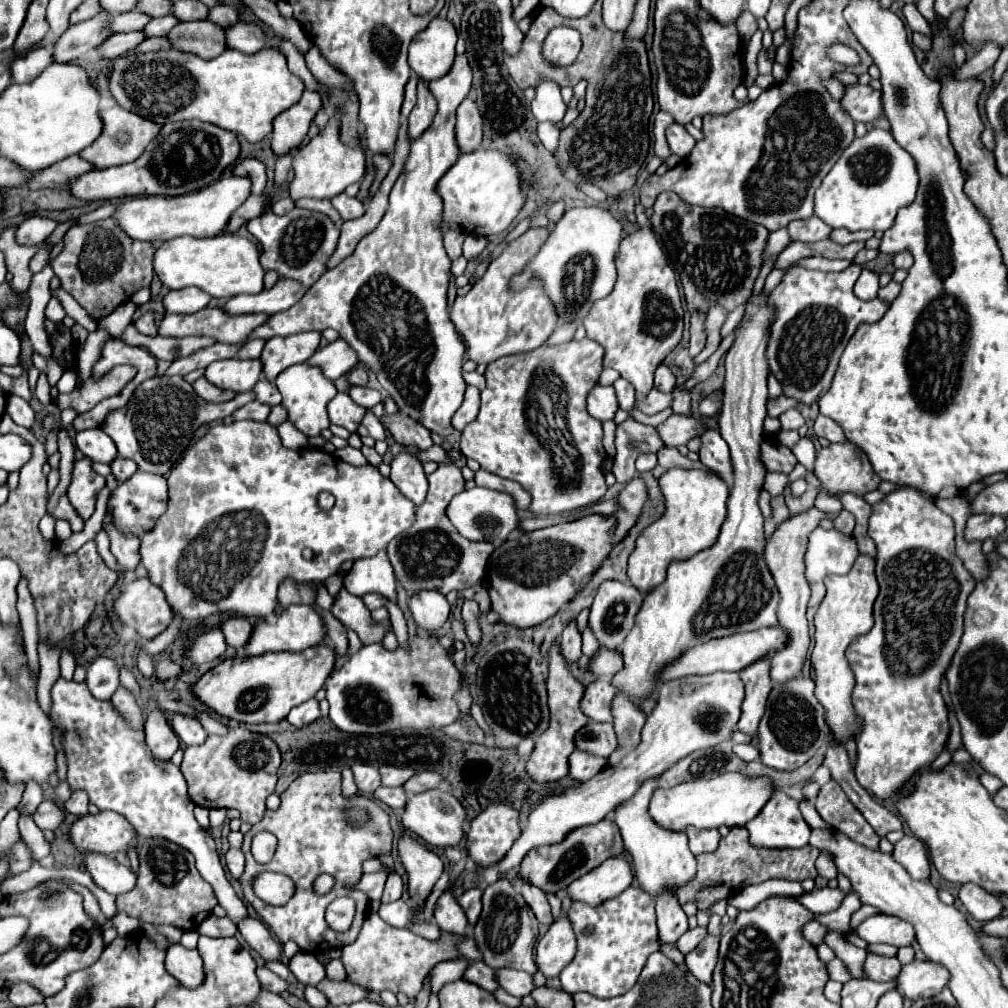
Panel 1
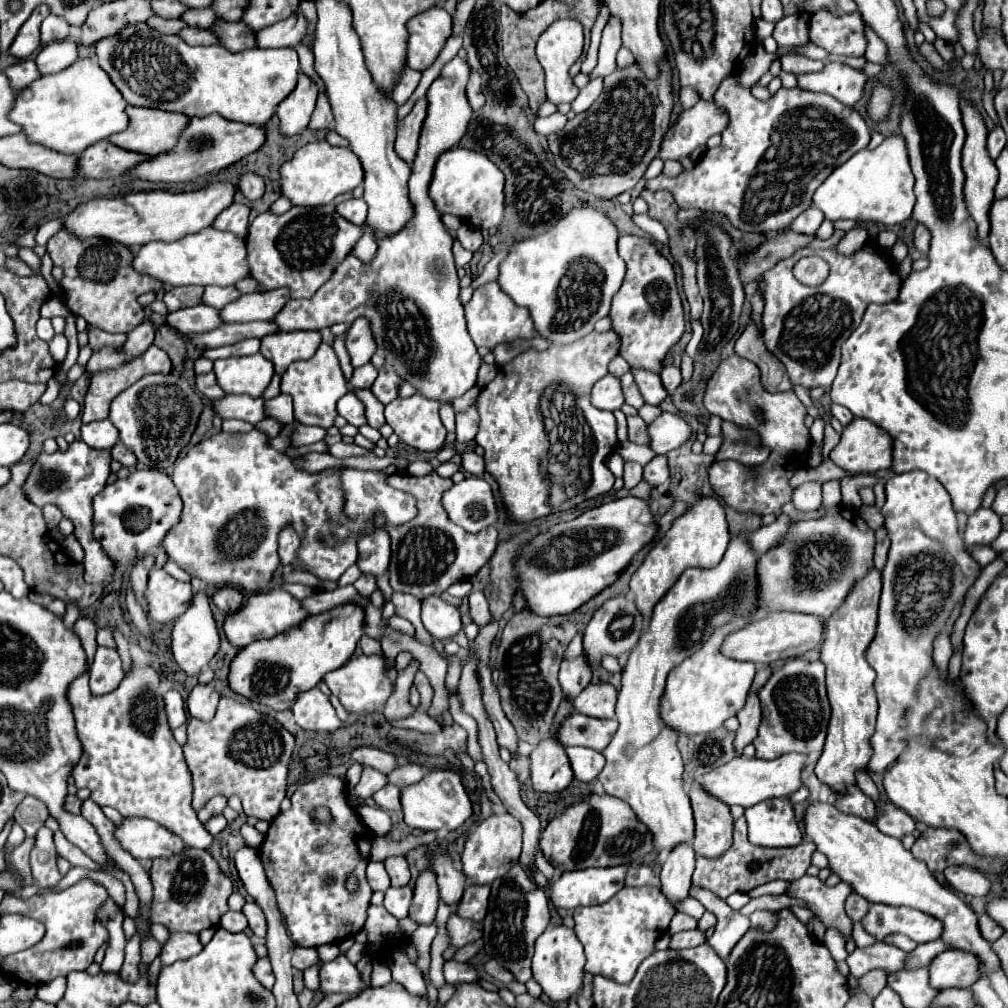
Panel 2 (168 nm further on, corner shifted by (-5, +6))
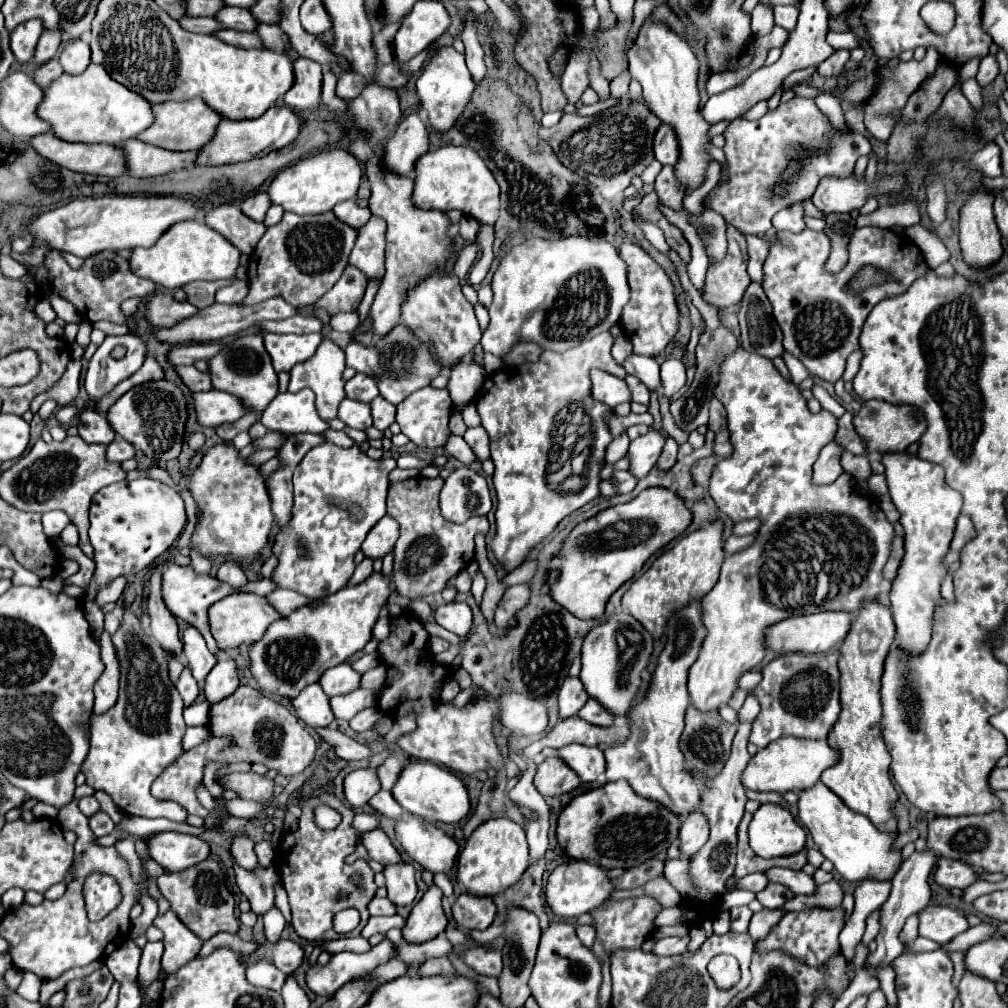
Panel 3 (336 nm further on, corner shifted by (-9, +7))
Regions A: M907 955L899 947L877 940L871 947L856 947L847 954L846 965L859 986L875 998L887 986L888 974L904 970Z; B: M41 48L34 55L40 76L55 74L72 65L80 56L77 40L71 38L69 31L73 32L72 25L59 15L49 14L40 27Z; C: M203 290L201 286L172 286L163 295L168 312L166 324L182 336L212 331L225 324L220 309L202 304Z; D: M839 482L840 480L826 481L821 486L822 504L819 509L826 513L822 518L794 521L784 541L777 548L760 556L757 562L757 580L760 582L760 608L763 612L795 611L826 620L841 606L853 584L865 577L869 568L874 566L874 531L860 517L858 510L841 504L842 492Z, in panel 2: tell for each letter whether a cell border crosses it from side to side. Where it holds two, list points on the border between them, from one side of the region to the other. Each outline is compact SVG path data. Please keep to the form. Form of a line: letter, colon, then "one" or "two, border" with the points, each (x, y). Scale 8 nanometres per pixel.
A: two, border (888, 973), (882, 968), (877, 967), (865, 972), (858, 979)
B: two, border (71, 38), (56, 40), (42, 45)
C: two, border (201, 304), (182, 307), (168, 313)
D: one

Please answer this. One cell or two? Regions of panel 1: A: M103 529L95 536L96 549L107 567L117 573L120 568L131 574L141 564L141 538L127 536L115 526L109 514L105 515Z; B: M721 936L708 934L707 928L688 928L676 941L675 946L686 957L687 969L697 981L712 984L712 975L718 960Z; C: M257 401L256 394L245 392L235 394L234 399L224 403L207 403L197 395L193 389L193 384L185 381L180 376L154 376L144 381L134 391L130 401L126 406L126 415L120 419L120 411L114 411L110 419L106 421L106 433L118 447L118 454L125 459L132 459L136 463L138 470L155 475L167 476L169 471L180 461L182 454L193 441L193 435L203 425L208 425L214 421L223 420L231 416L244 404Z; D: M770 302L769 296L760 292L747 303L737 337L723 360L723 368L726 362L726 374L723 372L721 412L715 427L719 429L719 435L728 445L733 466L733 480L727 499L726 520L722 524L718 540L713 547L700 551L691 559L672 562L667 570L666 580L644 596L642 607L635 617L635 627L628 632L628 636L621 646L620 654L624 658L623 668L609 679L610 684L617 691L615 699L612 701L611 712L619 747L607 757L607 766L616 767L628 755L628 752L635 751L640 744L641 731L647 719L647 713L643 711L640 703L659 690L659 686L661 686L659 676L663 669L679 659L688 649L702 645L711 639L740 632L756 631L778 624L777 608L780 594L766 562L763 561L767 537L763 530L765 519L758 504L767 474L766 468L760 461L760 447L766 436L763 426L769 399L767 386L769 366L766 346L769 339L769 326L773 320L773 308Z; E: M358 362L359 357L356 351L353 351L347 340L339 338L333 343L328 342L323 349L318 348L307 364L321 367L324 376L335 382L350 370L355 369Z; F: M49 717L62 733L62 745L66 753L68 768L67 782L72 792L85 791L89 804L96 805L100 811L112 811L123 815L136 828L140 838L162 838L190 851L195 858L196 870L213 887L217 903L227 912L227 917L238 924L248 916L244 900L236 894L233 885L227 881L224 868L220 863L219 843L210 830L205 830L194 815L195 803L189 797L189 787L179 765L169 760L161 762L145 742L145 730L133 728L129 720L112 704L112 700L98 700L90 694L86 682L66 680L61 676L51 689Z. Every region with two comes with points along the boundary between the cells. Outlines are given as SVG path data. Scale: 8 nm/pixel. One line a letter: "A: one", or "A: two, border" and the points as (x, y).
A: two, border (103, 528), (109, 540), (109, 550), (121, 567)
B: two, border (708, 934), (696, 946), (685, 955)
C: one
D: one
E: one
F: one

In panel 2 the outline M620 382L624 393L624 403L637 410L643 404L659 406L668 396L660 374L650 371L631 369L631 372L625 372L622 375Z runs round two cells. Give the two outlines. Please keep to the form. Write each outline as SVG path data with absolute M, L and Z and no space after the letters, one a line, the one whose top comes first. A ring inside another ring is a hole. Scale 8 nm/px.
M631 369L634 381L643 397L644 404L659 406L668 396L668 391L663 387L660 374L650 371Z
M625 372L620 378L620 382L624 393L624 403L627 403L627 405L637 410L640 409L644 404L644 400L634 381L633 373Z

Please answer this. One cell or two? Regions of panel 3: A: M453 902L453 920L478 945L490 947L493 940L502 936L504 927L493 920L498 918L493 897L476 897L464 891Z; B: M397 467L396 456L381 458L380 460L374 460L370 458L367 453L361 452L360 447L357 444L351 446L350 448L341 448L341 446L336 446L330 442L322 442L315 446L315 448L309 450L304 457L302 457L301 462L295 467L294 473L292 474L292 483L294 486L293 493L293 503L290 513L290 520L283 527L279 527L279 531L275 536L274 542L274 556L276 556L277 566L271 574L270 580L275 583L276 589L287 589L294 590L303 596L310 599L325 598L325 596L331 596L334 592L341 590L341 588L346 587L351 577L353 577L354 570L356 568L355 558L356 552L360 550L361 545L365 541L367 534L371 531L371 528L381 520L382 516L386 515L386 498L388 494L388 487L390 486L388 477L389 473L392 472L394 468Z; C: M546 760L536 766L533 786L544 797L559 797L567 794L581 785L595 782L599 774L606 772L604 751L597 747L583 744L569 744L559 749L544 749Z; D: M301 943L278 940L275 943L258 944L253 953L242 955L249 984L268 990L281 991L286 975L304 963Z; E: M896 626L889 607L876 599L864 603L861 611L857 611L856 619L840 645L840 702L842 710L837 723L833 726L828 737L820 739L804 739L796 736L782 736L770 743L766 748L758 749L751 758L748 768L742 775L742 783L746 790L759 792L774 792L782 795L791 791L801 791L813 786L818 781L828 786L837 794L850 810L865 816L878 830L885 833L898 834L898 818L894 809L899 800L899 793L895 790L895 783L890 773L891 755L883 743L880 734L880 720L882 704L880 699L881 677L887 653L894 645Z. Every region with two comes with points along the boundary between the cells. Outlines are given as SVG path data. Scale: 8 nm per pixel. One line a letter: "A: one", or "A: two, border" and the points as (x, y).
A: two, border (495, 923), (484, 929), (467, 931)
B: one
C: two, border (547, 757), (554, 756), (561, 760), (582, 784)
D: two, border (246, 967), (264, 959), (285, 975)
E: two, border (828, 737), (828, 742), (836, 748), (840, 757), (820, 775), (820, 780)

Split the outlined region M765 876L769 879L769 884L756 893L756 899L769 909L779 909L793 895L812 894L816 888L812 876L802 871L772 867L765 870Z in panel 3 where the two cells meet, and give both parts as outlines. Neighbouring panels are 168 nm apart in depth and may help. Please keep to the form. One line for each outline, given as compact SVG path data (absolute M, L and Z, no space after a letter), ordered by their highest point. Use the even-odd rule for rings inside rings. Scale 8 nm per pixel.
M772 867L765 870L765 876L769 882L786 886L793 895L812 894L816 888L816 882L812 876L802 871L790 870L788 868Z
M769 882L765 889L756 893L756 899L769 909L779 909L779 906L790 898L793 898L793 892L790 892L786 886L773 882Z

